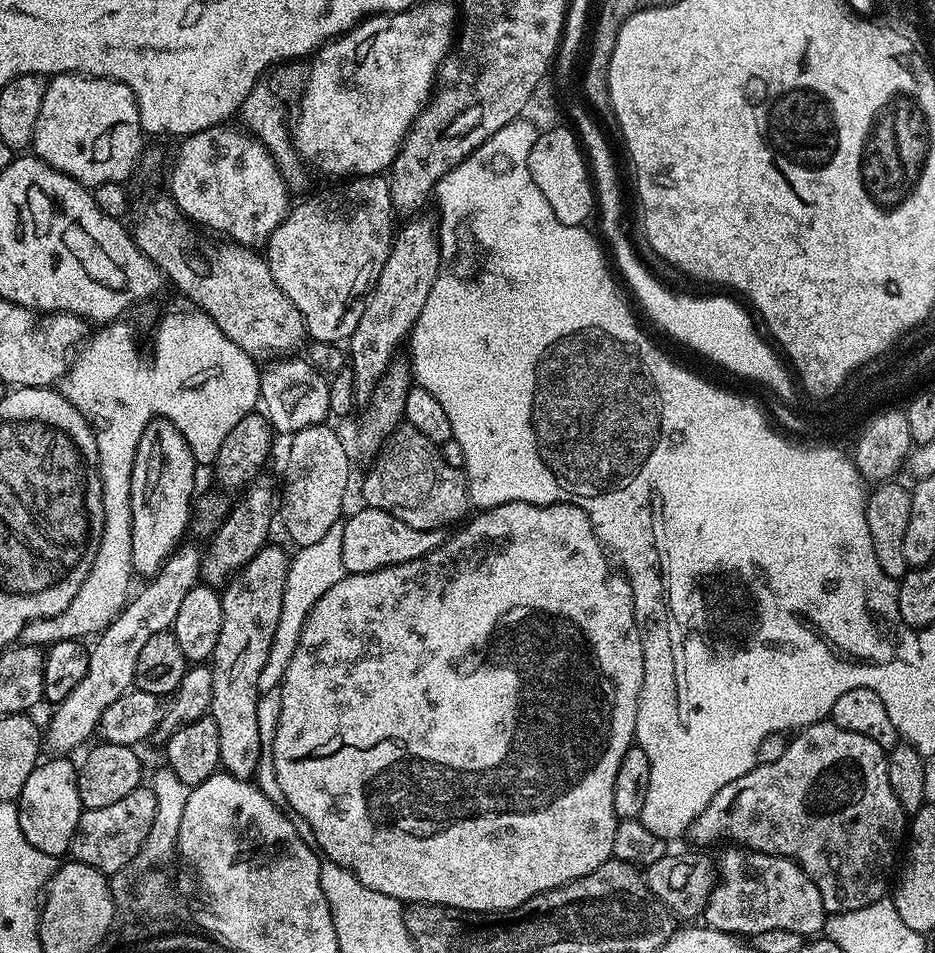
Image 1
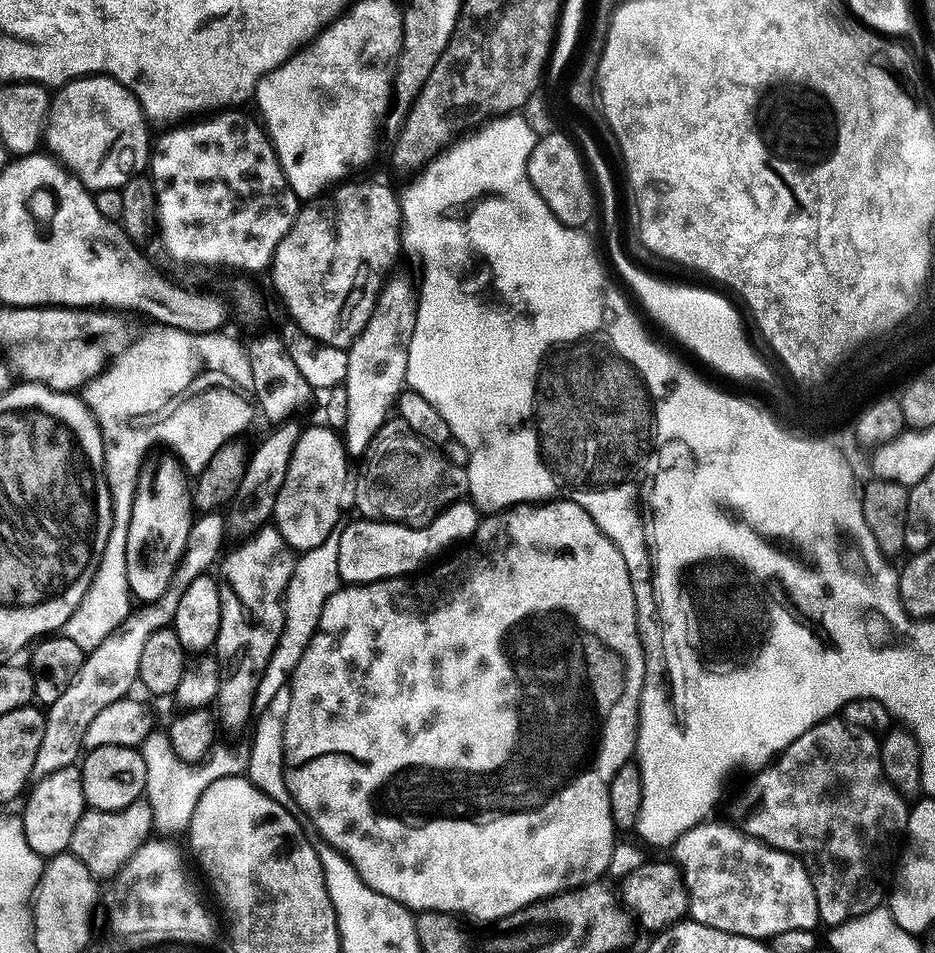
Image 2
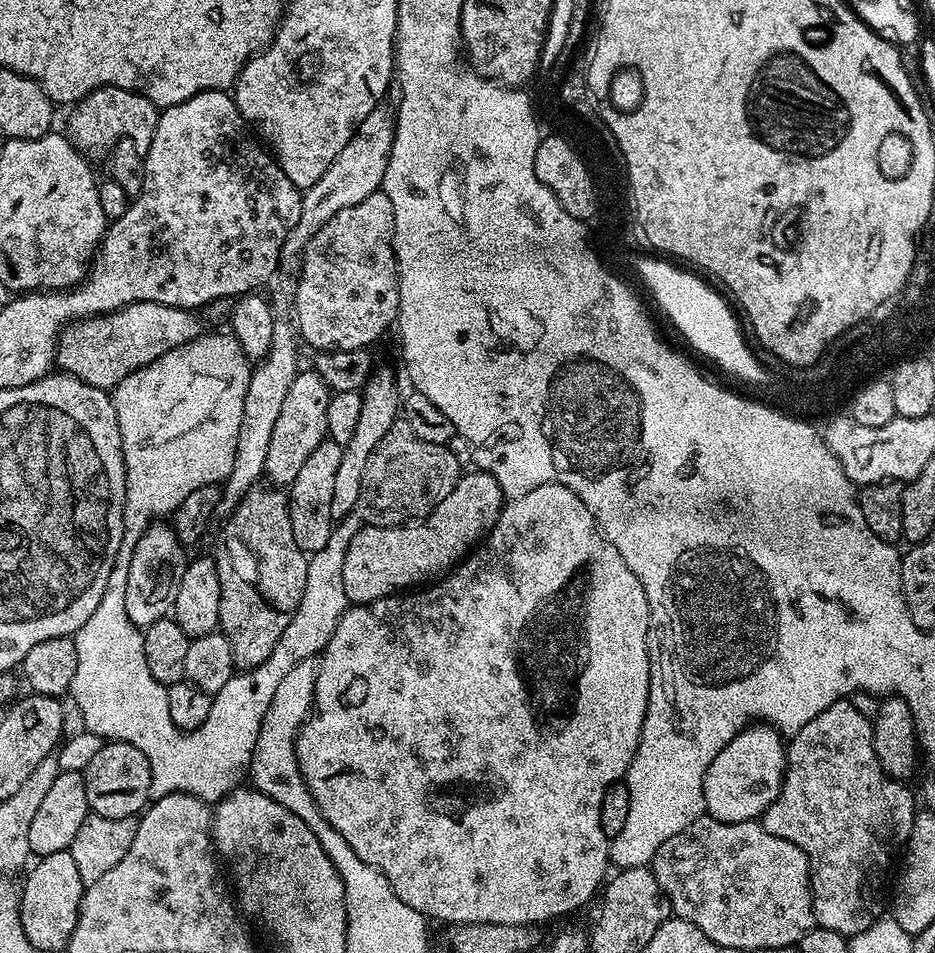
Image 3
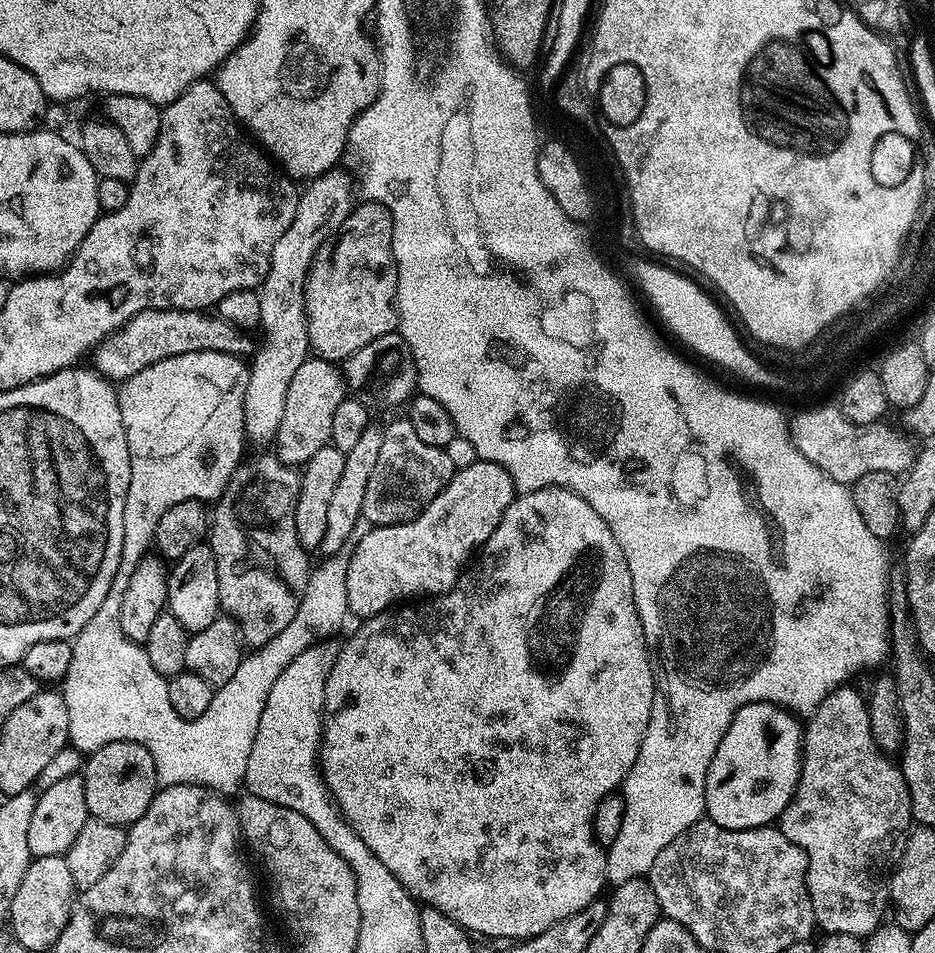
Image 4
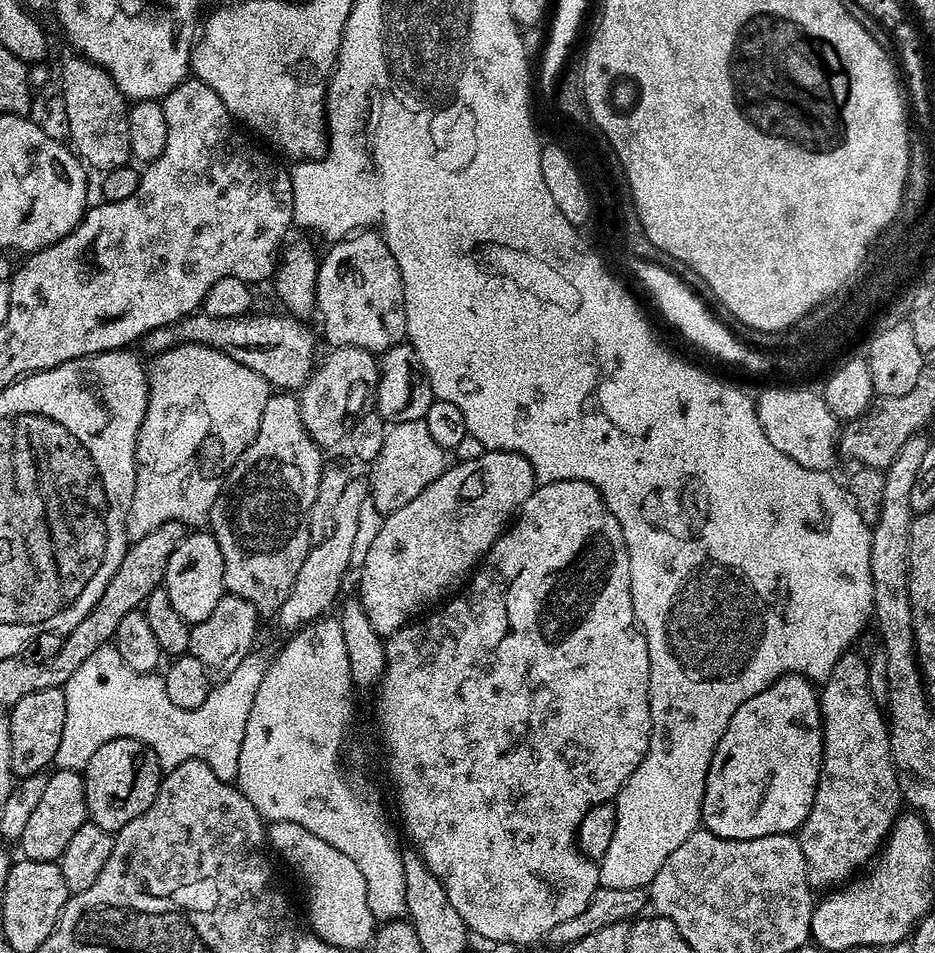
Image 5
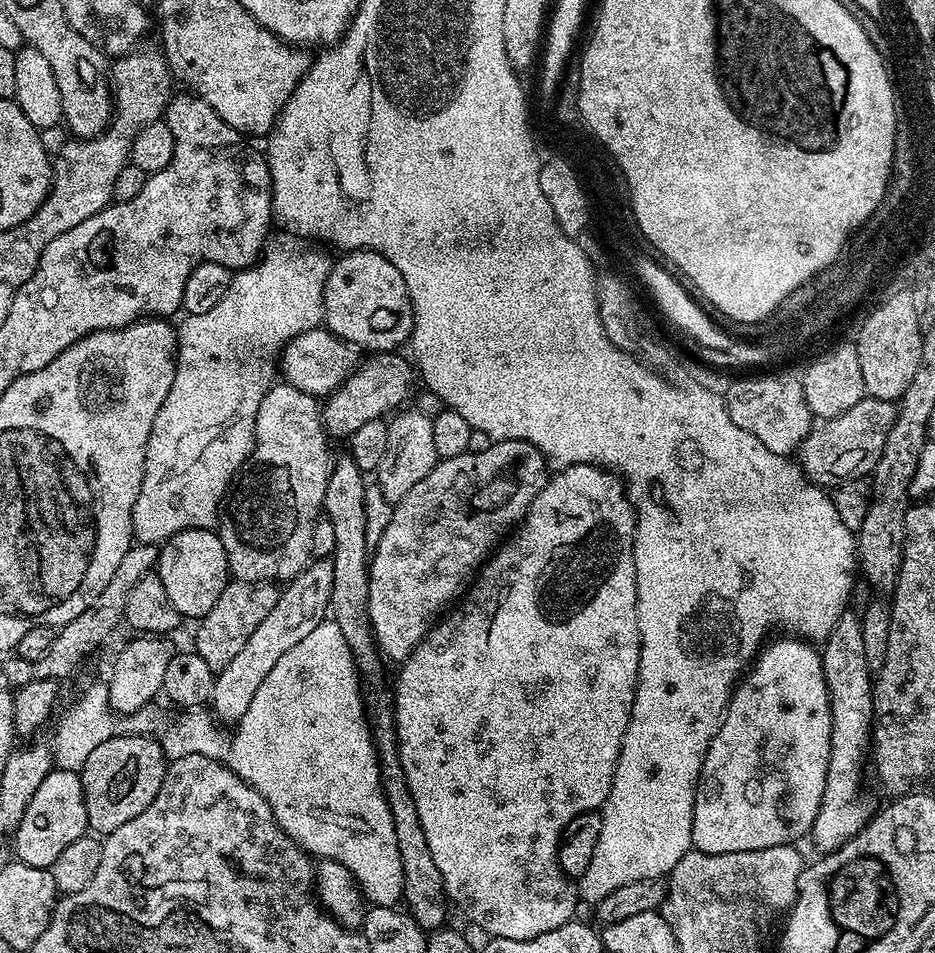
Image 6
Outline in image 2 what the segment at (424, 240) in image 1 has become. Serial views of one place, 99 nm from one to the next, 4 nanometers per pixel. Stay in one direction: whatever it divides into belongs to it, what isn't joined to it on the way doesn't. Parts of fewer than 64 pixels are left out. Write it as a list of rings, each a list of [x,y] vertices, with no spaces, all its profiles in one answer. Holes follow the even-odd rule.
[[[391,279],[385,287],[376,310],[362,334],[347,349],[348,365],[342,387],[346,390],[348,408],[342,439],[349,457],[363,457],[374,434],[393,415],[396,399],[405,391],[408,379],[408,347],[414,328],[414,288],[404,280]]]

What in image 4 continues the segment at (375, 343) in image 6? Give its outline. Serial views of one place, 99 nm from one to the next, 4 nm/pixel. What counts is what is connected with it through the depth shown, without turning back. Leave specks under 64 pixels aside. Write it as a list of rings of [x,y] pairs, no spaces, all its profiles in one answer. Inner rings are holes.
[[[364,200],[357,203],[352,208],[349,216],[335,233],[318,249],[313,258],[312,268],[309,270],[308,284],[305,287],[305,308],[308,313],[308,332],[311,347],[318,353],[319,359],[331,360],[333,362],[343,362],[352,356],[362,346],[382,338],[382,334],[390,334],[397,331],[398,313],[396,310],[396,291],[398,290],[398,270],[396,269],[396,259],[394,258],[394,246],[392,245],[392,215],[386,206],[382,206],[373,200]]]

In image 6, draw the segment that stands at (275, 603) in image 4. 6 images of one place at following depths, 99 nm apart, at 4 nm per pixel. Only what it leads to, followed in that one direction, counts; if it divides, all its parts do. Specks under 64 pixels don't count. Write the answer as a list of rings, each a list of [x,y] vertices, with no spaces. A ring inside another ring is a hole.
[[[276,383],[262,398],[262,406],[258,406],[256,444],[252,453],[232,477],[228,492],[220,504],[218,531],[226,550],[228,570],[242,582],[287,582],[312,563],[311,539],[322,512],[328,473],[334,460],[334,456],[328,453],[330,437],[324,430],[321,401],[310,394],[302,394],[298,386]]]

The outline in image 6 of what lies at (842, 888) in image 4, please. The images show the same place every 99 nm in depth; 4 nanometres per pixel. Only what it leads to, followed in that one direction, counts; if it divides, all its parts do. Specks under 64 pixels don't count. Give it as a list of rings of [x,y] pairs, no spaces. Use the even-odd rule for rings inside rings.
[[[845,610],[838,618],[838,622],[834,622],[834,630],[830,630],[830,634],[822,642],[822,651],[820,652],[820,661],[822,662],[822,670],[826,678],[826,686],[828,687],[828,701],[830,702],[830,718],[832,719],[832,733],[830,734],[830,766],[826,774],[826,790],[822,790],[822,802],[818,806],[818,814],[812,823],[812,831],[810,833],[810,840],[813,840],[821,849],[821,853],[827,854],[835,852],[836,849],[842,847],[844,843],[849,840],[851,836],[857,836],[872,819],[874,815],[874,807],[872,808],[872,800],[868,796],[864,796],[864,788],[860,783],[864,780],[864,768],[866,772],[866,765],[870,760],[870,749],[872,747],[872,685],[874,683],[873,673],[868,671],[866,666],[866,653],[864,644],[862,643],[862,626],[860,625],[861,617],[852,613],[852,610]]]

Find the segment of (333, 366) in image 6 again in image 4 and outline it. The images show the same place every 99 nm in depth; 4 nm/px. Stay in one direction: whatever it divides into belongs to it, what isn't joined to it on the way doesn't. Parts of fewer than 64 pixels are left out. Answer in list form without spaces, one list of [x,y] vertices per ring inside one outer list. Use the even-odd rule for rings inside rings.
[[[151,308],[142,314],[138,314],[130,322],[126,322],[95,349],[95,367],[101,376],[106,376],[114,382],[129,380],[138,370],[146,370],[146,366],[154,366],[154,362],[162,362],[162,358],[174,358],[174,354],[190,354],[191,352],[221,352],[231,356],[248,358],[257,351],[256,342],[252,334],[245,329],[236,327],[229,320],[213,314],[208,310],[191,312],[190,310],[174,310],[173,308]]]

